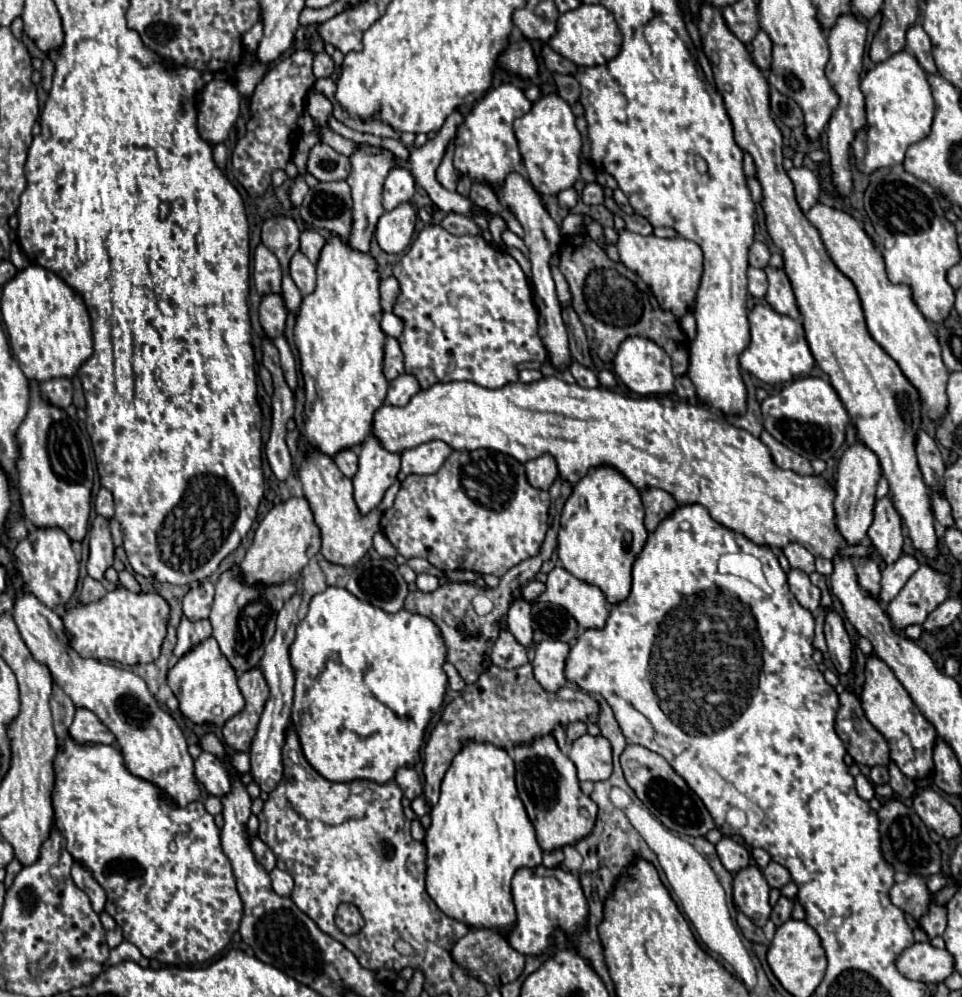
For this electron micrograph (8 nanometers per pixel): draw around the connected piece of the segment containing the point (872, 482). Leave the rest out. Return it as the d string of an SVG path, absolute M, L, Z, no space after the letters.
M853 443L845 449L837 465L835 513L837 513L837 527L849 543L861 543L867 537L869 523L873 521L875 487L877 487L879 477L881 477L881 463L871 449L867 449L863 443Z

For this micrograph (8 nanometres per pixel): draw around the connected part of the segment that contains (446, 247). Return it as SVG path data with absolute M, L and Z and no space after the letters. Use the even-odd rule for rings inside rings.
M425 225L423 231L419 231L417 239L413 241L409 253L395 265L393 275L397 277L397 281L401 285L401 297L395 303L395 315L399 315L405 323L405 329L399 337L399 343L401 343L403 355L405 355L405 373L415 375L421 389L427 389L433 383L443 383L443 381L473 381L481 387L495 389L495 387L503 387L507 383L515 383L519 379L517 377L519 363L523 363L523 361L543 363L545 361L547 351L543 347L541 337L537 335L537 311L533 307L533 297L531 297L529 285L525 283L525 273L521 271L519 263L511 255L507 255L505 251L499 251L499 249L493 251L493 247L483 237L471 237L471 235L457 237L457 235L451 235L449 231L445 231L441 225Z

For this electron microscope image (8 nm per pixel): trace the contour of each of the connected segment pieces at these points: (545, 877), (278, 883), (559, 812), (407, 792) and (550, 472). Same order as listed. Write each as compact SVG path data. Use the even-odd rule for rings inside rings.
M533 867L519 869L511 881L511 893L515 901L517 921L515 927L509 929L507 939L511 947L523 955L541 955L551 947L551 935L557 927L561 927L569 937L577 931L577 927L585 927L587 919L587 903L581 891L579 881L561 867Z
M273 869L273 871L269 873L269 877L271 877L273 889L275 889L275 893L277 893L277 895L281 895L281 897L291 895L291 891L293 891L293 879L291 879L291 875L289 875L287 871Z
M553 735L535 737L531 743L521 743L511 751L511 755L517 767L517 791L537 831L537 841L543 851L573 845L593 831L597 805L579 789L577 769L559 749Z
M403 767L397 769L395 781L397 781L397 785L401 787L401 791L407 799L415 799L415 797L421 795L423 785L421 785L421 779L419 779L415 769L403 769Z
M541 455L537 459L527 461L525 469L527 469L529 483L537 489L549 489L553 485L553 481L557 479L557 475L559 475L557 463L551 455Z

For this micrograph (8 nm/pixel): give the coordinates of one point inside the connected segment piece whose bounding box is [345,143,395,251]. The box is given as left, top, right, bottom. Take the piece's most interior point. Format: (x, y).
(369, 165)

